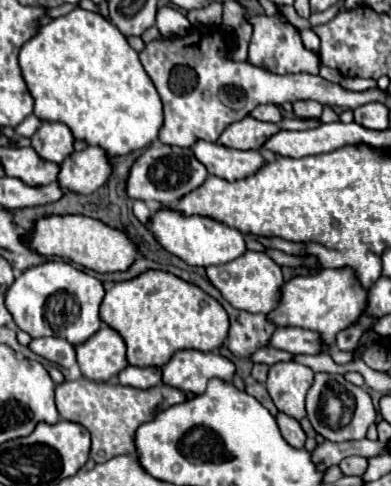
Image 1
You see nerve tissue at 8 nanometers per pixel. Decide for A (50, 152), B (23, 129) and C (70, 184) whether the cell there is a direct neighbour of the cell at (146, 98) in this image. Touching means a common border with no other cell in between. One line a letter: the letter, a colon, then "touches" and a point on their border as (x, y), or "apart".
A: touches (63, 124)
B: touches (37, 117)
C: touches (101, 148)

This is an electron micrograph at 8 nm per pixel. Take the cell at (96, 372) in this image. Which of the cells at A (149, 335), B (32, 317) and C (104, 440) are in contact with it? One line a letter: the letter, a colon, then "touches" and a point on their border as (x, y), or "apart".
A: touches (121, 338)
B: touches (89, 337)
C: touches (94, 380)

